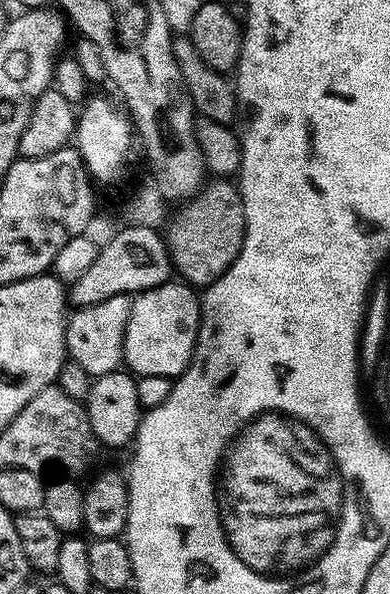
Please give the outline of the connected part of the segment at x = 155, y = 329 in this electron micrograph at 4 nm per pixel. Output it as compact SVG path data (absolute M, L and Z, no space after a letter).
M169 282L141 292L132 301L130 318L126 322L126 334L124 335L124 364L137 377L158 374L178 378L188 369L188 363L192 360L192 351L196 348L196 336L200 333L202 300L199 295L195 296L192 293L195 291L187 283L176 283Z

